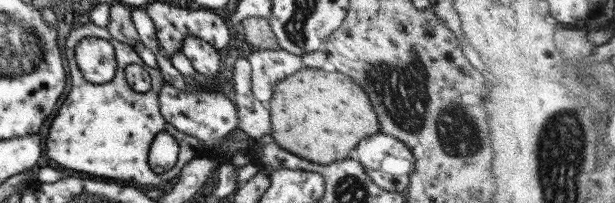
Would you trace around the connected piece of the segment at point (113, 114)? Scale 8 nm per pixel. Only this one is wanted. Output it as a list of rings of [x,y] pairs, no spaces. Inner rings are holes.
[[[80,20],[80,23],[73,26],[65,38],[64,62],[66,62],[66,68],[70,74],[71,89],[68,90],[66,98],[60,104],[56,116],[52,118],[50,126],[48,126],[49,130],[46,130],[46,140],[44,140],[42,151],[46,160],[56,162],[58,166],[62,166],[62,170],[66,168],[66,170],[76,170],[76,172],[86,172],[86,174],[92,174],[96,178],[122,178],[122,180],[132,180],[132,182],[138,182],[141,185],[150,186],[152,184],[152,186],[156,186],[162,180],[166,182],[176,175],[178,176],[180,169],[192,158],[207,154],[213,157],[215,161],[221,159],[230,163],[233,156],[244,152],[237,149],[233,154],[223,153],[224,139],[216,148],[204,148],[198,140],[175,130],[168,124],[168,121],[164,121],[157,103],[158,89],[165,82],[160,72],[156,67],[144,64],[143,60],[136,54],[133,45],[114,40],[106,28],[100,28],[100,26],[87,20]],[[90,36],[102,38],[112,45],[117,69],[110,82],[99,85],[90,84],[78,72],[78,66],[74,60],[74,45],[80,42],[80,39]],[[134,64],[142,66],[150,76],[150,88],[144,93],[134,92],[125,80],[124,67]],[[160,132],[166,132],[174,138],[178,153],[172,169],[156,174],[149,168],[147,155],[154,136]]]

